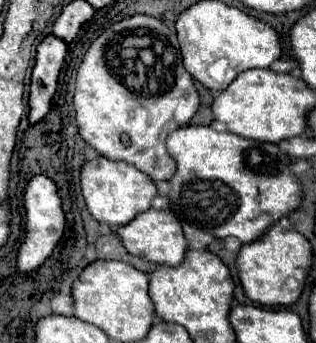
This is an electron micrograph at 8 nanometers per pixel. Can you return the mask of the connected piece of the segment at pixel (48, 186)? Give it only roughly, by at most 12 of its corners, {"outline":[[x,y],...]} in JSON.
{"outline":[[37,175],[25,189],[27,237],[17,269],[41,267],[65,233],[57,185]]}

